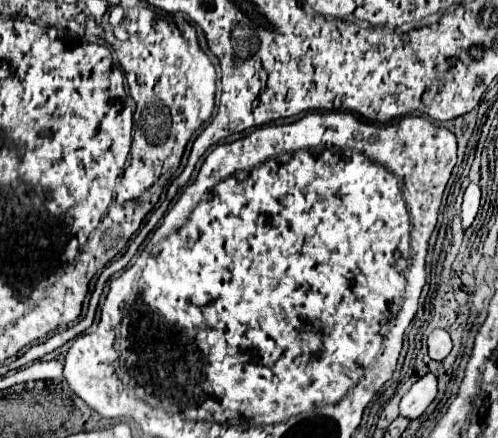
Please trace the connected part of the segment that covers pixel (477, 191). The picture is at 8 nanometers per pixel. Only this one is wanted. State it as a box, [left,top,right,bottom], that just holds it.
[461,183,481,229]

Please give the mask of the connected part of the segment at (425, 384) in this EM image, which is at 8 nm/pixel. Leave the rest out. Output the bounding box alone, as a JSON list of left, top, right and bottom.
[399,373,437,419]

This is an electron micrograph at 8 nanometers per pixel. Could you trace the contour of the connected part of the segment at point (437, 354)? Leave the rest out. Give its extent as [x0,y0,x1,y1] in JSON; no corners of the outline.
[427,329,453,361]

